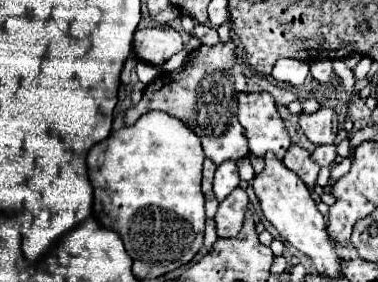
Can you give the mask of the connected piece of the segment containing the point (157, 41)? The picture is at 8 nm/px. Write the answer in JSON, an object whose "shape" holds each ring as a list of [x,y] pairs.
{"shape":[[[170,26],[144,28],[134,36],[134,50],[138,58],[154,66],[162,66],[172,54],[180,52],[182,48],[184,44],[180,34]]]}

